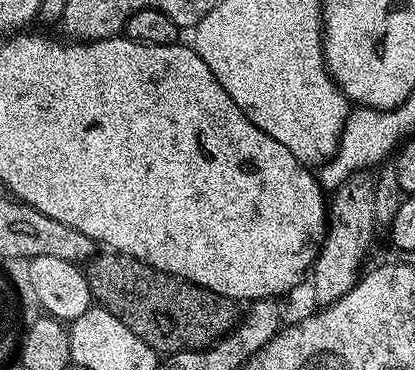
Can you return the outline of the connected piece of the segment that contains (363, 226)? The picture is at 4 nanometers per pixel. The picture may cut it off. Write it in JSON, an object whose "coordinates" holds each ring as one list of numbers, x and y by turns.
{"coordinates":[[351,175,342,185,338,185,332,190,331,196,327,201,327,228,325,231,325,240,321,243,321,250,317,253,317,260,313,263,311,270,311,281,313,277,313,297,321,307,333,305,362,276,363,268,361,264,365,261,365,252,369,249,369,244,373,241,373,229,375,230,375,191,373,190,375,181,369,175]]}

